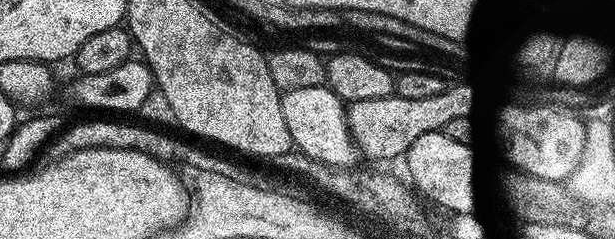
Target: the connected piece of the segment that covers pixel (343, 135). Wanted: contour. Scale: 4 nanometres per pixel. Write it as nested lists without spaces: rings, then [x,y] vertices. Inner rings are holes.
[[[326,84],[317,87],[300,87],[281,96],[281,115],[285,117],[285,127],[289,127],[292,146],[309,157],[319,160],[335,169],[354,166],[357,150],[347,130],[344,104]]]

